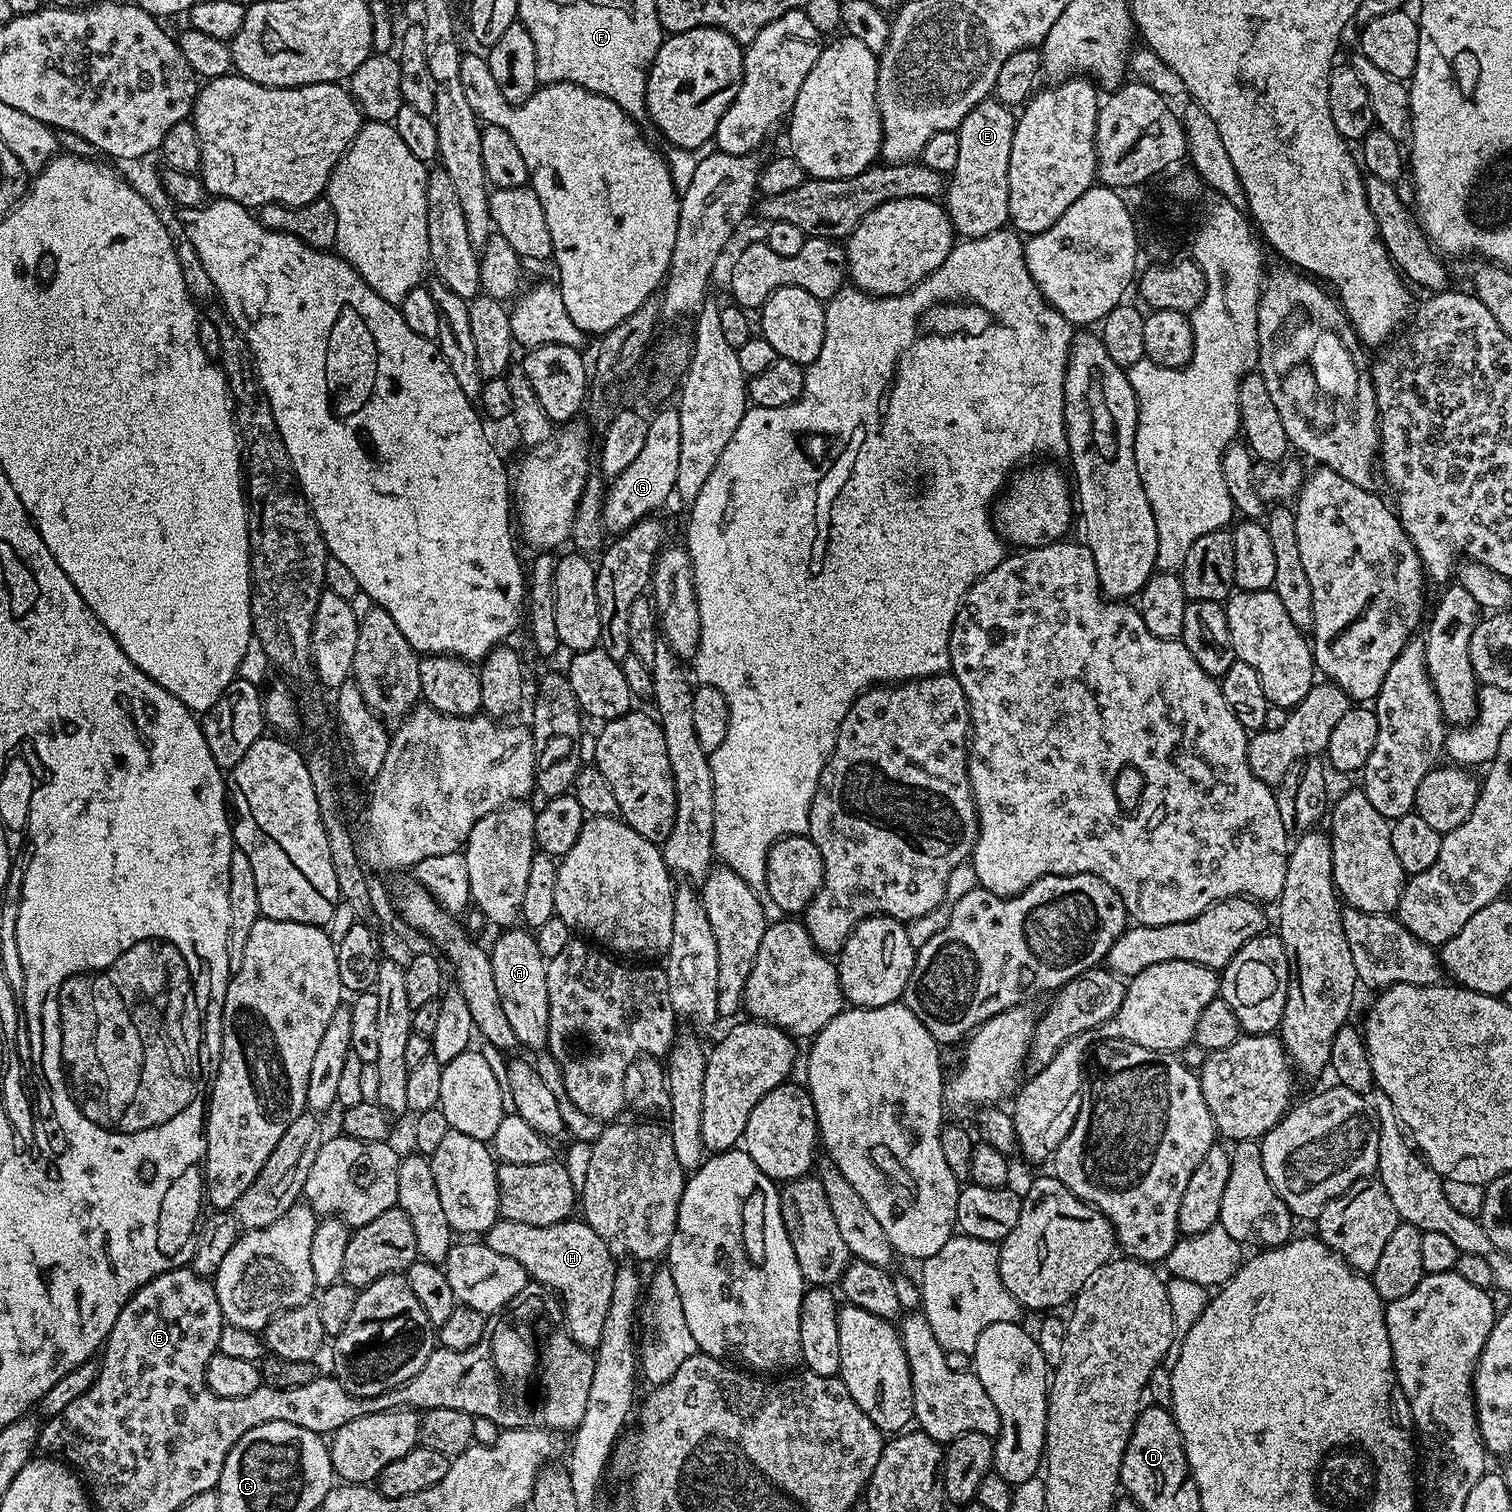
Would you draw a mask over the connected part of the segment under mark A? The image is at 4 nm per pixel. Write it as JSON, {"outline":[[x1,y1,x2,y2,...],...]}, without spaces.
{"outline":[[512,926,499,933,500,937,490,947,494,986,498,986,498,998,502,998,502,1011,510,1021,510,1027,516,1035,517,1045,525,1044,533,1050,540,1050,548,1043,548,969,536,945,535,935,520,926]]}

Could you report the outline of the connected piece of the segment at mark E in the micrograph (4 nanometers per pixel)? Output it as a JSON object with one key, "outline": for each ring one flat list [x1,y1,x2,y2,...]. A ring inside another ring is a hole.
{"outline":[[989,98,978,102,958,129,958,166,950,174,946,195,942,203,949,209,948,217,957,237,977,240,991,232,999,232,1009,223,1007,203,1001,202,1008,195,1008,171,1010,170,1010,146,1014,142,1017,113,1000,100]]}

